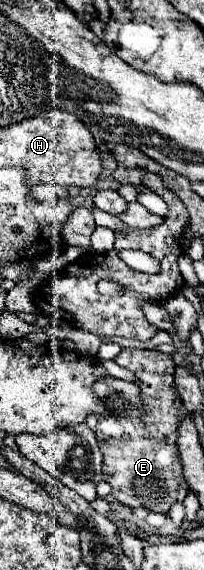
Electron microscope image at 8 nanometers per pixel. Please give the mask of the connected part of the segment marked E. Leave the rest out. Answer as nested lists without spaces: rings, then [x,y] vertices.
[[[122,348],[114,358],[118,366],[132,370],[142,388],[144,408],[134,410],[128,416],[128,406],[118,404],[110,398],[110,408],[118,416],[88,416],[86,424],[92,428],[104,462],[102,480],[112,486],[112,496],[128,508],[148,508],[150,512],[168,514],[172,504],[182,502],[188,494],[188,484],[182,472],[182,462],[178,454],[178,426],[180,418],[188,412],[184,406],[176,406],[174,392],[174,360],[170,354],[158,350],[132,350]]]

